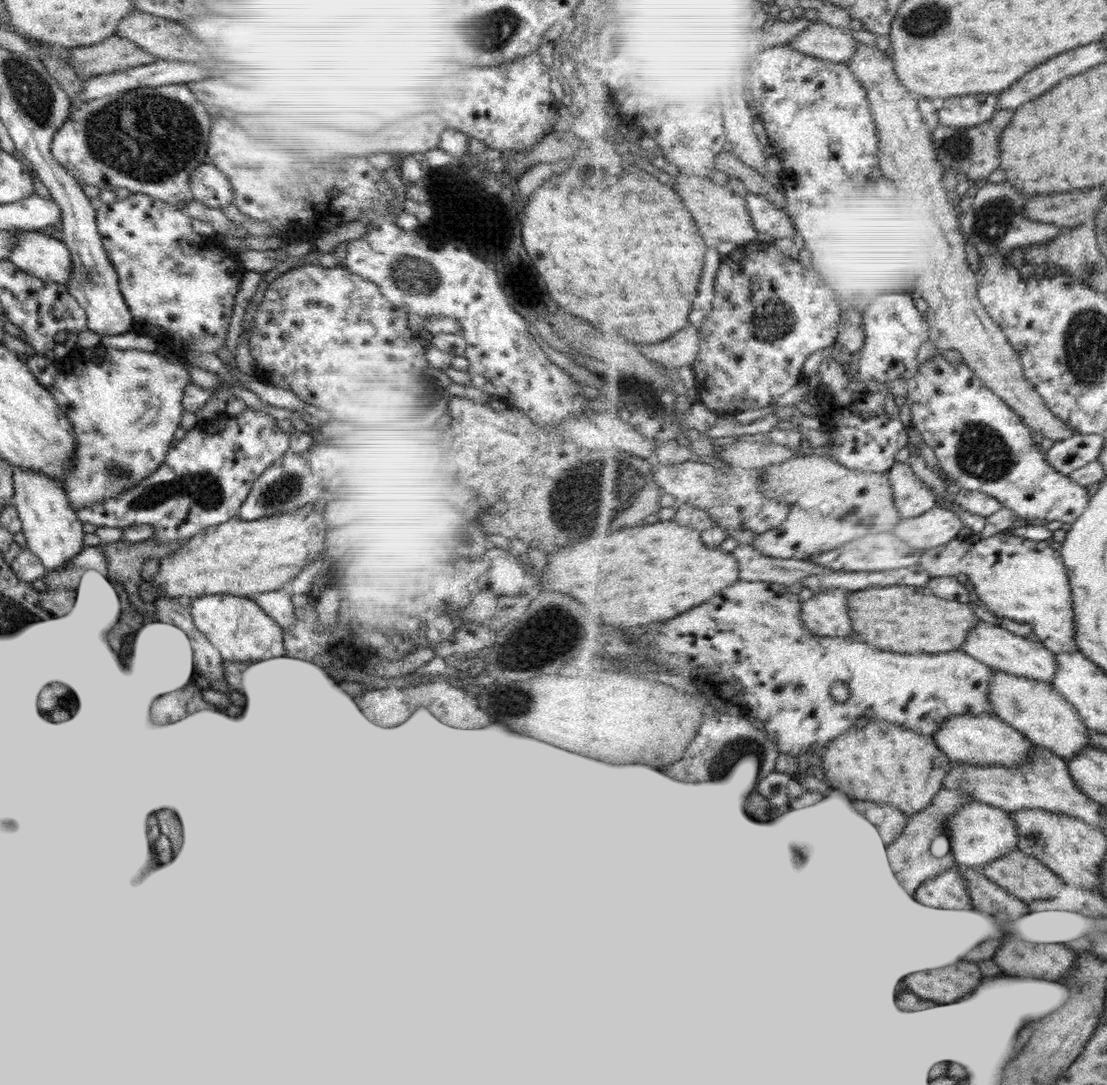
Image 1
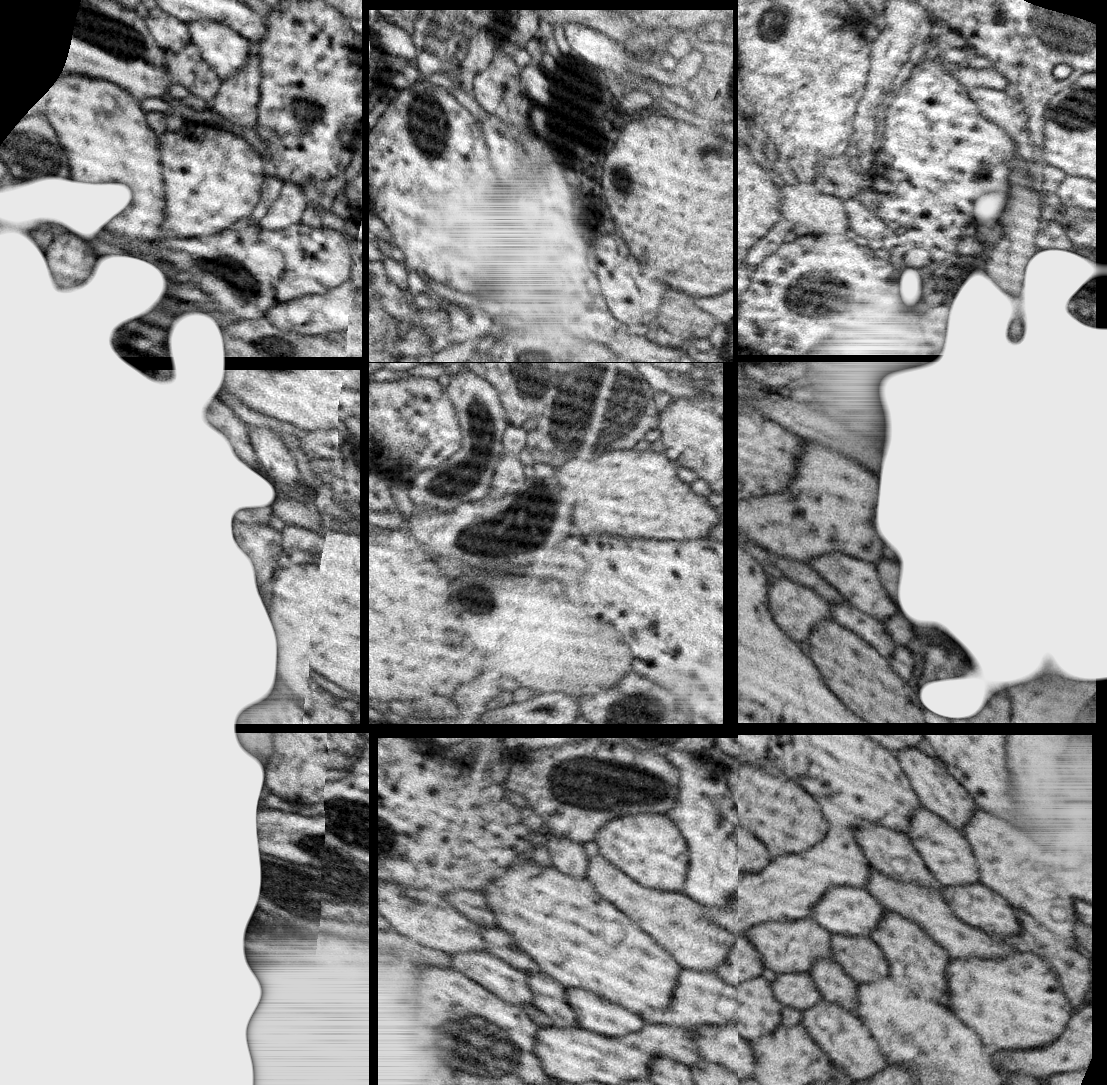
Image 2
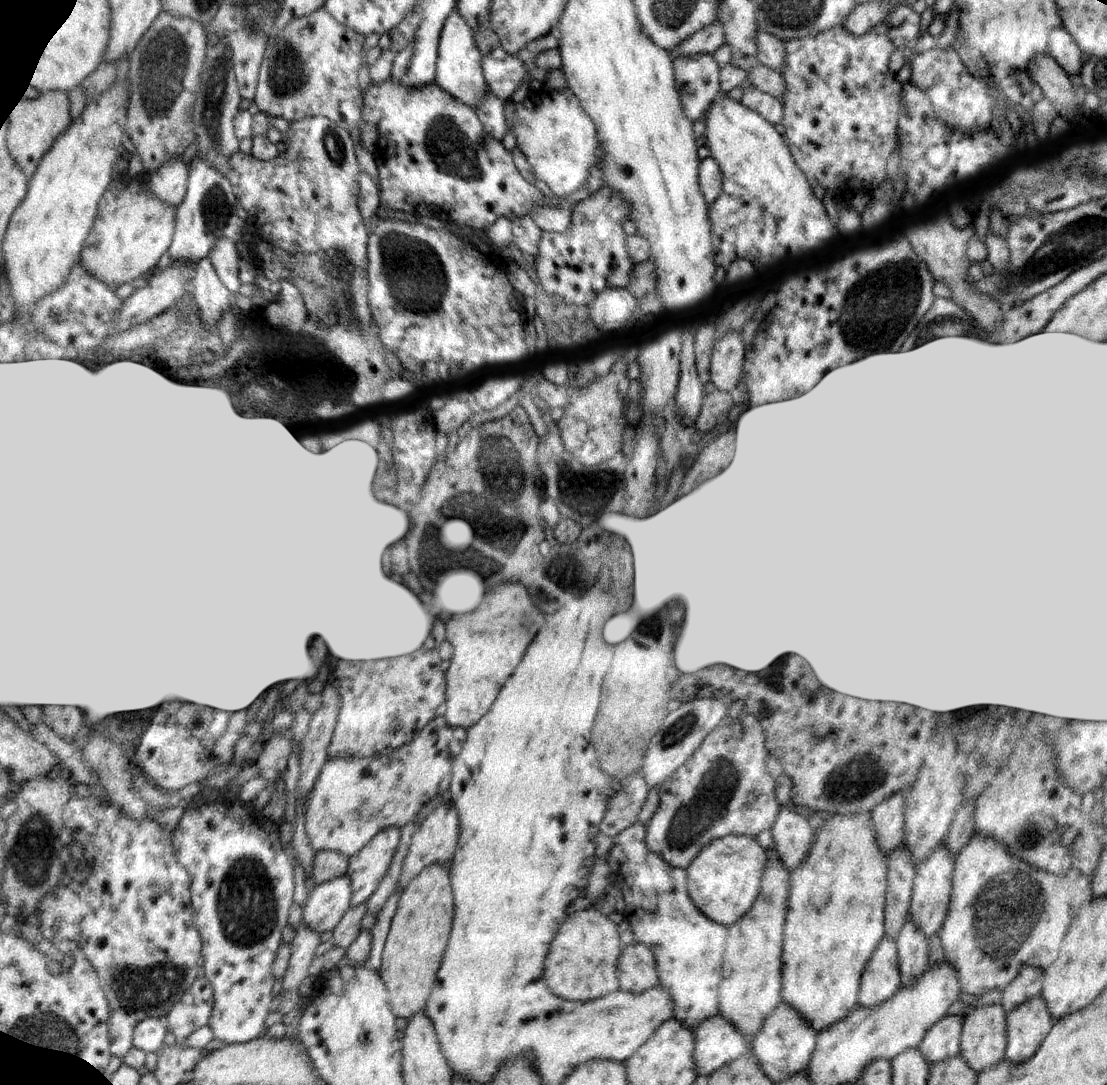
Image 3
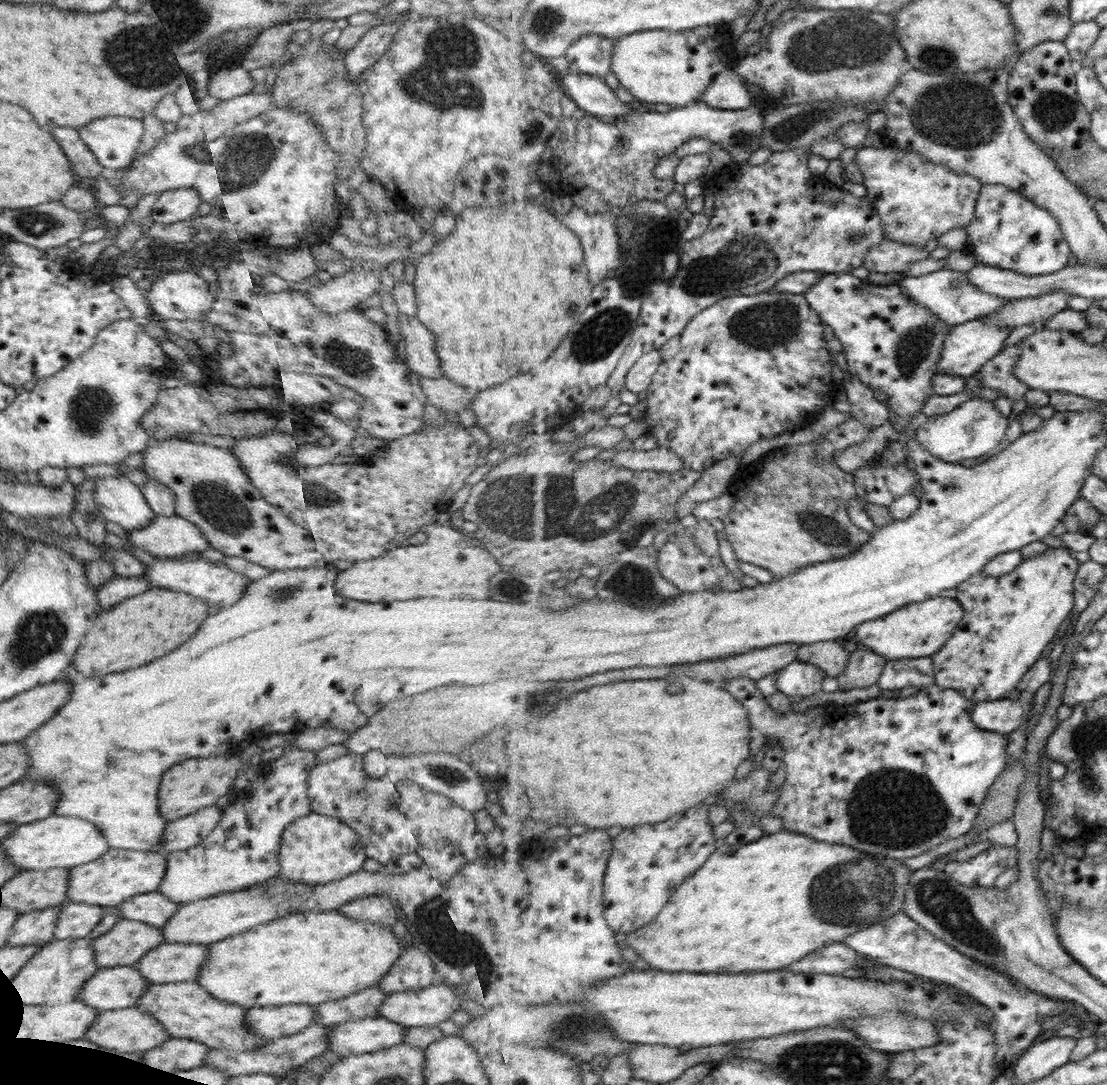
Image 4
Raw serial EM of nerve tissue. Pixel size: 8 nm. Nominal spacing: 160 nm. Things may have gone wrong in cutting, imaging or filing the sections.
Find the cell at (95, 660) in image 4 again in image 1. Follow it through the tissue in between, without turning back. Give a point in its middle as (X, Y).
(906, 619)

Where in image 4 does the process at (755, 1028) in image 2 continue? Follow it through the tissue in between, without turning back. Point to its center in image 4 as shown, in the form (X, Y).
(121, 946)

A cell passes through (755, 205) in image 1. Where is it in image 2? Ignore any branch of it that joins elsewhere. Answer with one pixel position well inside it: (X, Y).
(866, 224)

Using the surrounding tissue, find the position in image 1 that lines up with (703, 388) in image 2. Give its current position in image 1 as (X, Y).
(715, 445)

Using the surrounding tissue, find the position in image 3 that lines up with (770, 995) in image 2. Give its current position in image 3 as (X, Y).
(726, 1078)

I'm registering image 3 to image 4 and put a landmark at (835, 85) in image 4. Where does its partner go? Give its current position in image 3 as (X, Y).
(190, 106)

